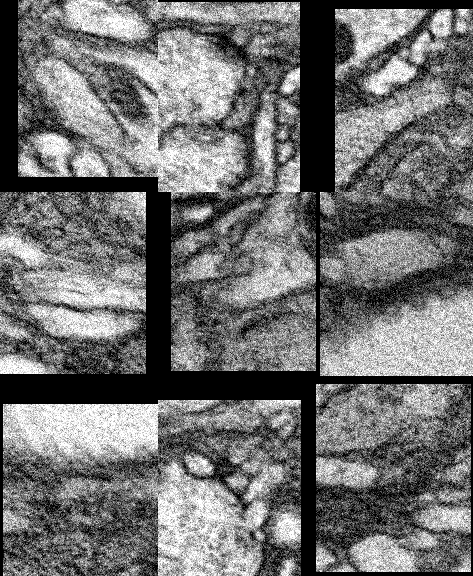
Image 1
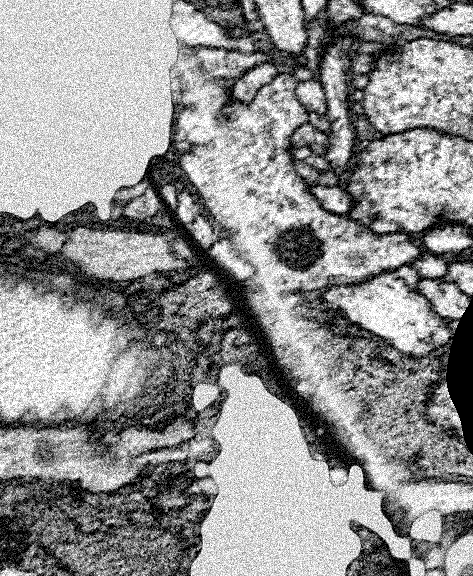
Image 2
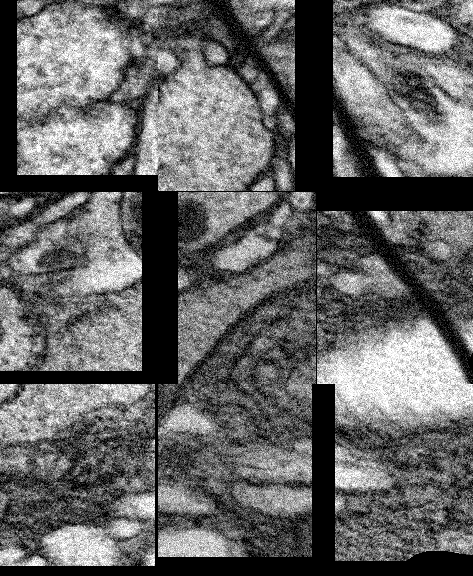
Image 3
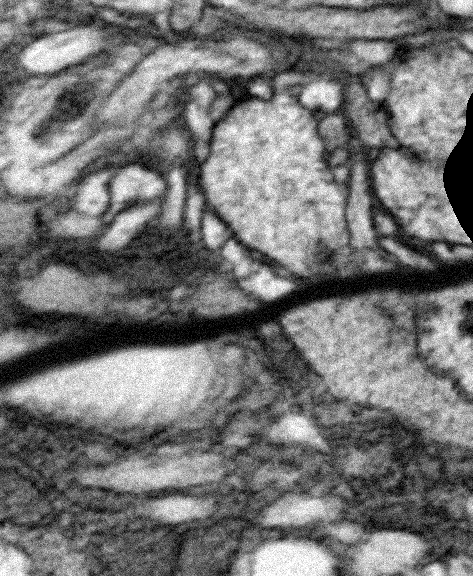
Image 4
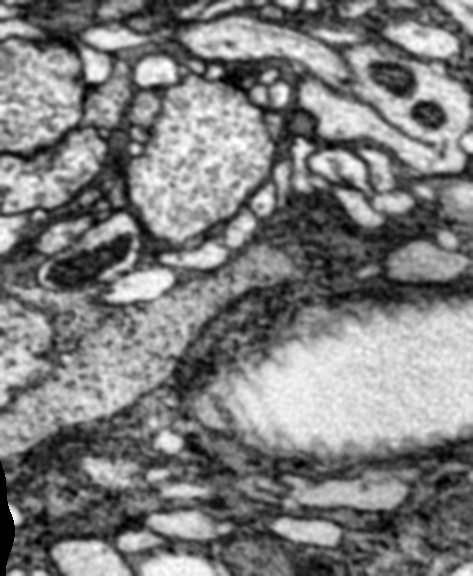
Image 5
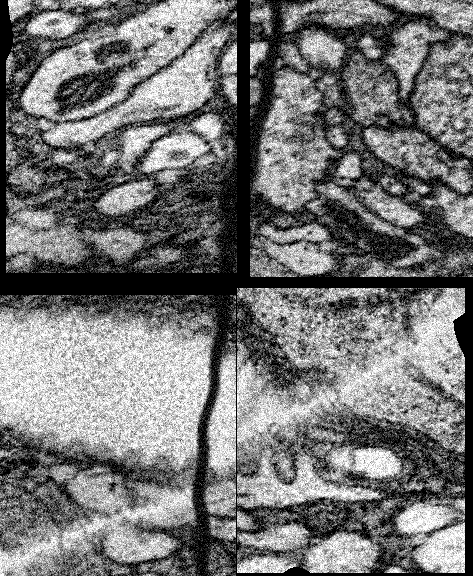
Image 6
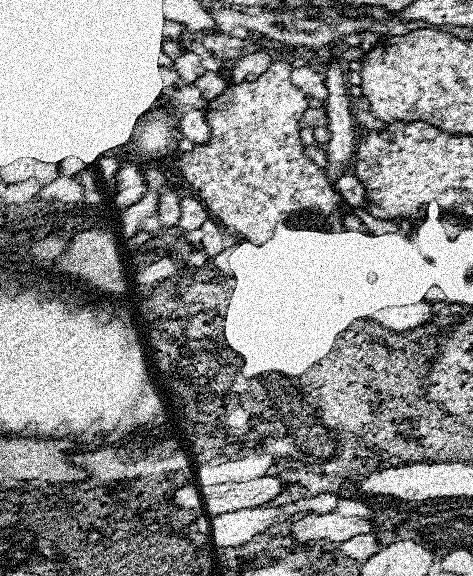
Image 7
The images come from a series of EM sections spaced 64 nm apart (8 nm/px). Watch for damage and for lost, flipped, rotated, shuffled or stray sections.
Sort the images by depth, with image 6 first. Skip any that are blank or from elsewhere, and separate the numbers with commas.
6, 5, 4, 3, 1, 7, 2

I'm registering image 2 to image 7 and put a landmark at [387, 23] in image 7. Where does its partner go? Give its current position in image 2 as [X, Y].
[391, 34]

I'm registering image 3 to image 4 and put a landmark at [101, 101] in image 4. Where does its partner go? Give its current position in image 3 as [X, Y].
[377, 79]

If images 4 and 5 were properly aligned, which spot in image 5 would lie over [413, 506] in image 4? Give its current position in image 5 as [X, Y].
[57, 515]

